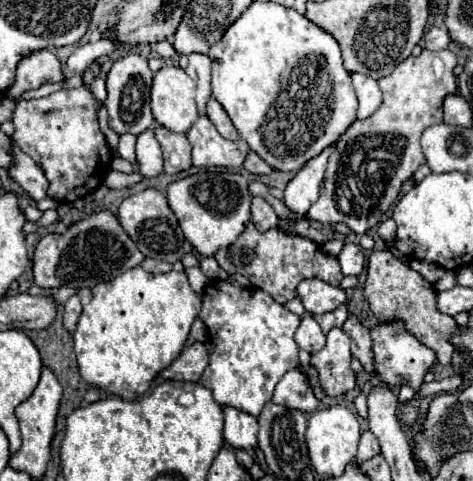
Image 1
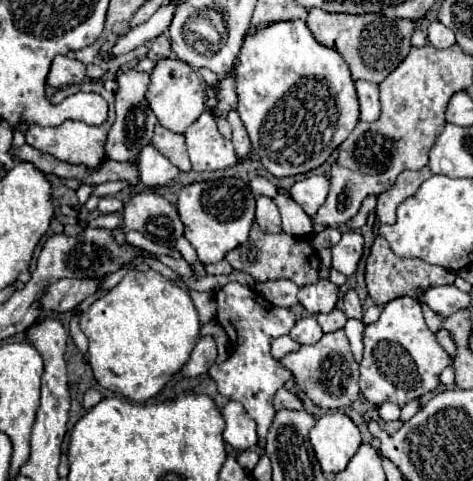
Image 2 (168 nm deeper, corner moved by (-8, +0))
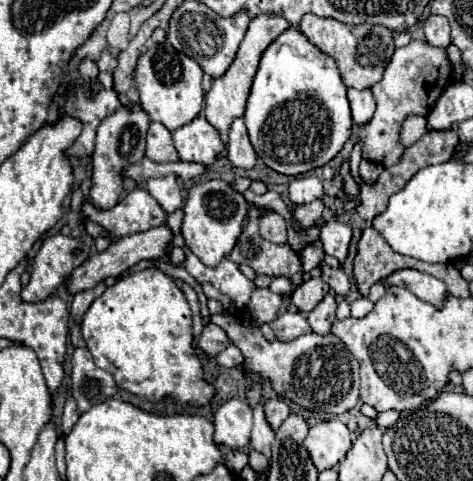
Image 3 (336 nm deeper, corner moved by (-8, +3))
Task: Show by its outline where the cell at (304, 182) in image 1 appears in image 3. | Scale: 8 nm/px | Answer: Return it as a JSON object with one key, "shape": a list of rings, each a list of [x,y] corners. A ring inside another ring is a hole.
{"shape":[[[300,176],[290,182],[290,200],[298,206],[322,198],[322,194],[322,180],[316,176]]]}

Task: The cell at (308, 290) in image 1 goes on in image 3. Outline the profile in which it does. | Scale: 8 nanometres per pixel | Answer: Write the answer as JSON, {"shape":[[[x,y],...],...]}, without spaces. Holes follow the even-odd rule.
{"shape":[[[310,278],[294,290],[292,302],[298,306],[298,310],[312,312],[324,300],[328,290],[330,290],[330,286],[322,278]]]}

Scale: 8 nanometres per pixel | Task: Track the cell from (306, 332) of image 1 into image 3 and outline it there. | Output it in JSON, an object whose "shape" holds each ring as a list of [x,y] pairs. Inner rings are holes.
{"shape":[[[286,312],[286,314],[278,314],[276,320],[270,322],[272,330],[278,334],[278,340],[292,340],[292,338],[298,338],[300,334],[310,334],[312,328],[306,320],[306,316],[302,312]]]}

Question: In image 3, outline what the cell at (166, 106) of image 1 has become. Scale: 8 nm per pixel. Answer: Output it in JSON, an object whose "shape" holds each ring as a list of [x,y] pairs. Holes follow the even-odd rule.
{"shape":[[[162,42],[158,44],[156,52],[148,50],[144,56],[138,58],[134,78],[140,94],[140,106],[150,116],[150,120],[164,124],[168,130],[178,130],[184,124],[192,122],[204,104],[204,90],[202,90],[202,68],[188,58],[186,54],[180,54],[172,44]]]}

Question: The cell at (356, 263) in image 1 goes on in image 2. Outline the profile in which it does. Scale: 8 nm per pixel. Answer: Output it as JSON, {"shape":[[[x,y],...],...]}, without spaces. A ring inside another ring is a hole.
{"shape":[[[344,233],[342,239],[332,247],[332,267],[344,275],[352,275],[362,257],[362,245],[364,239],[360,233]]]}

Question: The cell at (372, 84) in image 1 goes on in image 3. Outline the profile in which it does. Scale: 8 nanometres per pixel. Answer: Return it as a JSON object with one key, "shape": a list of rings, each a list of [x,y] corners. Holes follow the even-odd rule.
{"shape":[[[348,88],[348,100],[350,100],[354,124],[368,122],[372,118],[372,114],[376,112],[376,100],[374,100],[374,94],[370,90]]]}

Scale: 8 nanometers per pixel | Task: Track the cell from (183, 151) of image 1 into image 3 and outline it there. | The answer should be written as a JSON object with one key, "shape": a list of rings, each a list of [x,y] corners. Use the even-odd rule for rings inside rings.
{"shape":[[[160,122],[150,124],[146,156],[152,158],[154,162],[180,162],[178,150],[174,148],[172,142],[172,132]]]}

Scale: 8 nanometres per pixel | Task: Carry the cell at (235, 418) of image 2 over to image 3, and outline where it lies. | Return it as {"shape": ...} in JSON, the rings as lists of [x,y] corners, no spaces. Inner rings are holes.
{"shape":[[[226,400],[214,414],[214,426],[214,442],[218,446],[242,450],[250,444],[252,410],[244,400]]]}

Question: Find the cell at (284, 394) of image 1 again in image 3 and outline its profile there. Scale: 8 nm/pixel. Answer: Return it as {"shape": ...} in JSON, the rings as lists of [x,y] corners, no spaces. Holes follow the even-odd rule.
{"shape":[[[270,398],[266,404],[264,404],[264,412],[266,412],[266,420],[270,422],[270,426],[274,430],[278,430],[278,426],[284,422],[284,418],[288,418],[290,414],[290,408],[288,404],[282,400],[282,398]]]}

